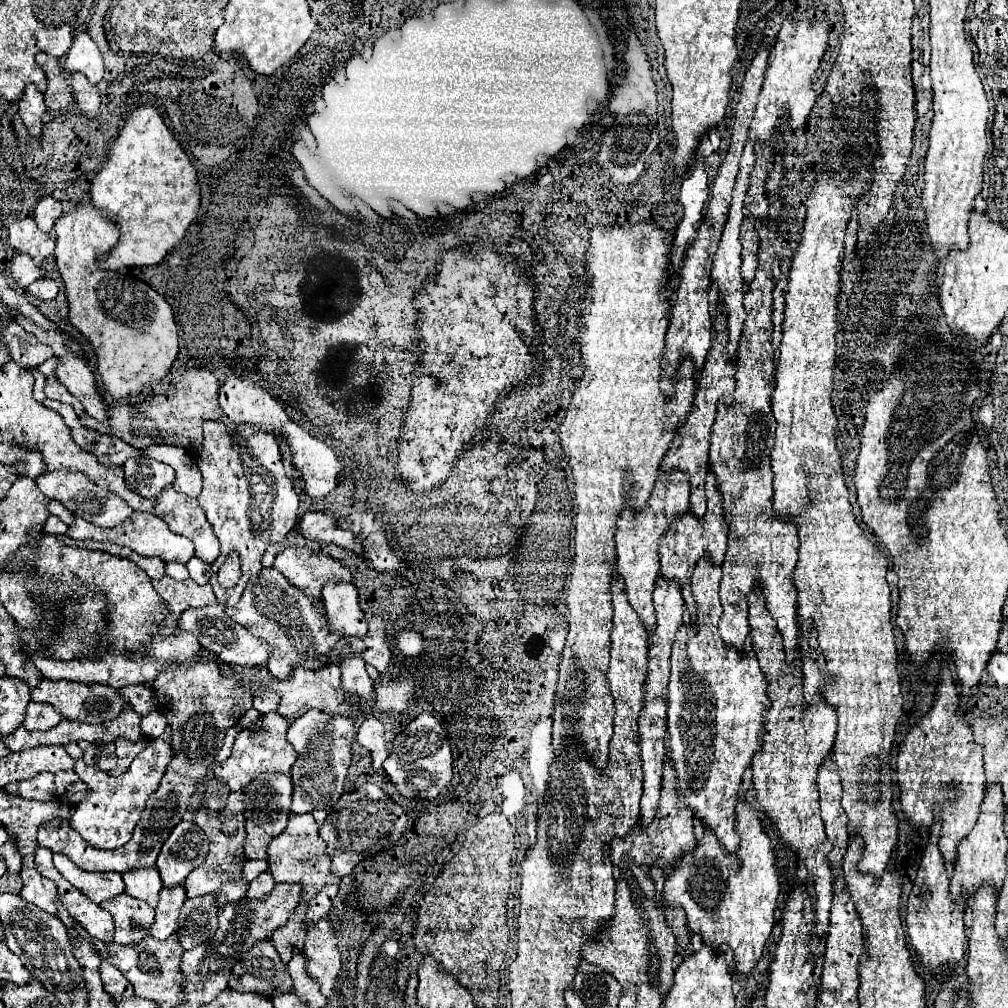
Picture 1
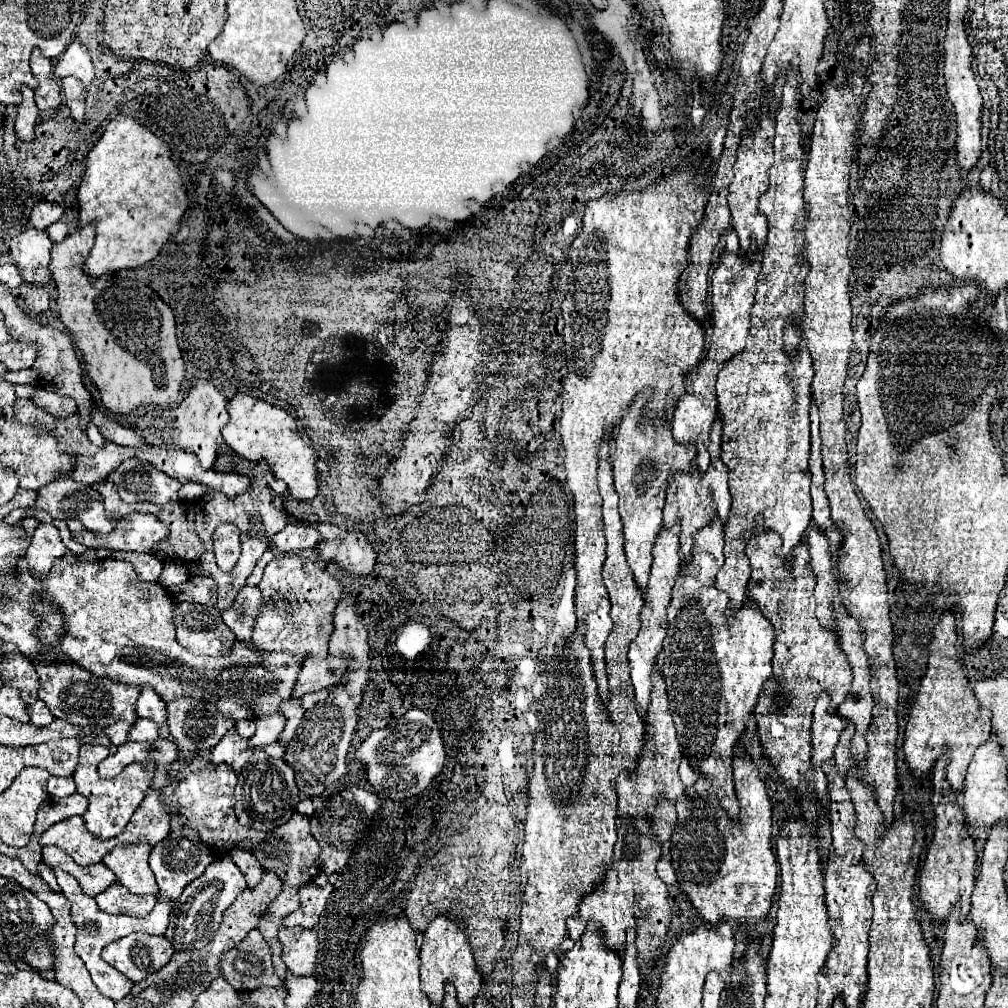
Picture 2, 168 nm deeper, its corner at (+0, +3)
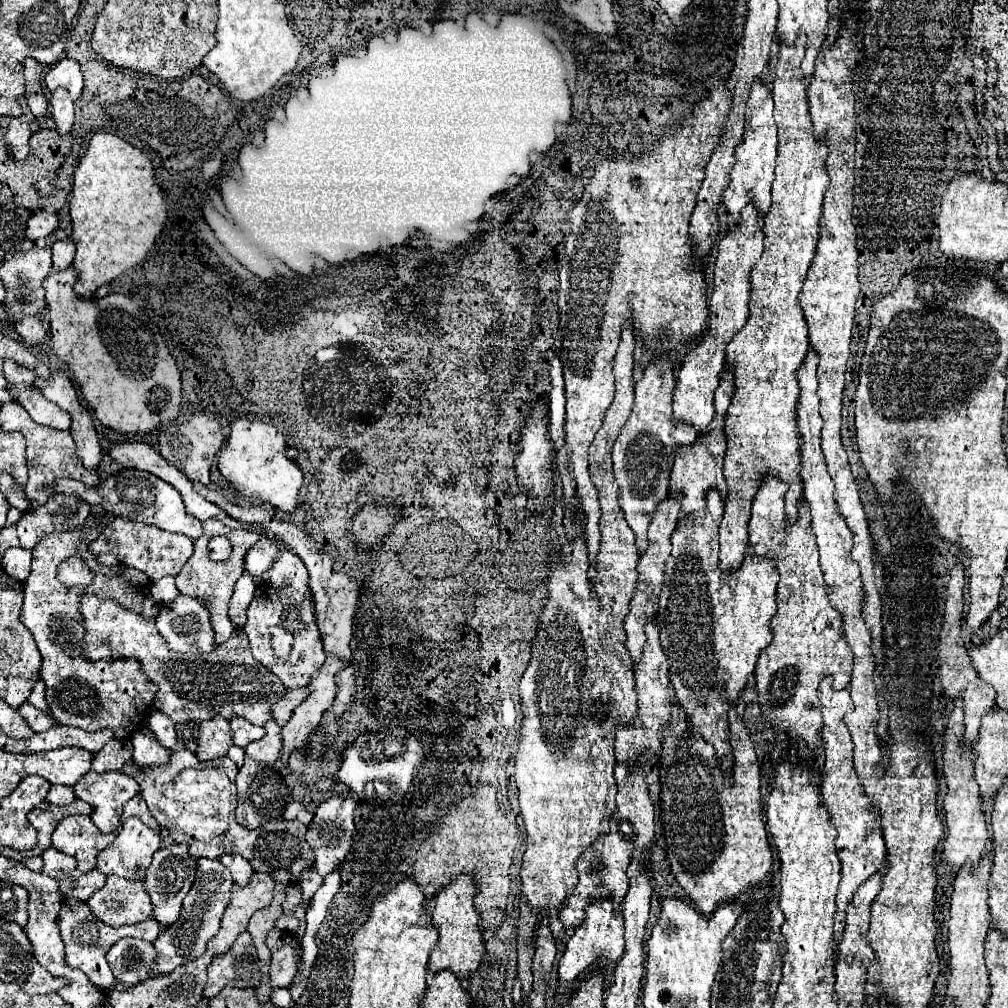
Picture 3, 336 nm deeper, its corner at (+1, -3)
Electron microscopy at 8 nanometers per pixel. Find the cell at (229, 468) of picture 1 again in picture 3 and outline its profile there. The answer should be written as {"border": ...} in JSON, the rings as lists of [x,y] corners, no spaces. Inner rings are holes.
{"border":[[[207,520],[203,524],[203,536],[199,540],[195,540],[195,552],[193,556],[185,562],[183,570],[177,574],[175,578],[175,584],[177,584],[177,590],[185,596],[193,596],[197,600],[203,600],[207,602],[207,610],[209,610],[209,616],[211,616],[211,622],[213,622],[213,632],[215,632],[215,638],[217,638],[217,644],[223,644],[231,632],[235,630],[229,616],[227,616],[227,604],[231,600],[231,594],[233,594],[233,588],[235,588],[235,582],[239,580],[239,576],[245,572],[243,568],[243,558],[245,558],[245,552],[249,550],[249,546],[253,546],[259,538],[263,538],[263,534],[259,532],[245,532],[245,530],[229,530],[225,528],[221,522],[217,520]],[[213,536],[225,536],[229,538],[231,542],[231,556],[223,562],[211,562],[209,560],[209,554],[207,554],[207,544]]]}

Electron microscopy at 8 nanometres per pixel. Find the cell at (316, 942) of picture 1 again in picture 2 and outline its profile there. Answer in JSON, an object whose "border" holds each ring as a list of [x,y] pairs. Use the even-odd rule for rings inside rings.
{"border":[[[280,928],[280,942],[284,944],[282,960],[288,970],[296,976],[314,976],[316,974],[316,956],[318,956],[318,934],[316,930],[306,928]]]}

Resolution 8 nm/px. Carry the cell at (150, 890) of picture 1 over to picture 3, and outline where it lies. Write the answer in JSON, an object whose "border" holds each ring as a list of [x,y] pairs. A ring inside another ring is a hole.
{"border":[[[127,818],[119,836],[99,852],[97,870],[143,882],[145,870],[149,868],[159,842],[161,840],[155,830],[145,826],[139,818]]]}

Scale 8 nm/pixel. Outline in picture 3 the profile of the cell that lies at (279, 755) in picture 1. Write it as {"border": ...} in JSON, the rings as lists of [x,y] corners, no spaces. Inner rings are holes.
{"border":[[[221,716],[199,722],[195,738],[197,738],[197,752],[195,754],[203,762],[225,756],[227,750],[233,746],[229,722]]]}

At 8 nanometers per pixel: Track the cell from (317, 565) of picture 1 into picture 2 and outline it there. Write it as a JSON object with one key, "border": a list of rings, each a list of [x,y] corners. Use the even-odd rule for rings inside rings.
{"border":[[[286,554],[276,556],[264,570],[264,578],[260,580],[258,588],[262,590],[264,598],[270,598],[274,594],[282,594],[284,600],[292,604],[292,612],[282,612],[272,606],[264,606],[260,618],[254,626],[254,642],[270,652],[294,652],[300,660],[308,656],[326,658],[328,656],[328,638],[334,630],[332,616],[334,608],[338,604],[338,598],[342,596],[342,582],[334,576],[326,574],[326,570],[318,568],[312,560],[298,554]]]}

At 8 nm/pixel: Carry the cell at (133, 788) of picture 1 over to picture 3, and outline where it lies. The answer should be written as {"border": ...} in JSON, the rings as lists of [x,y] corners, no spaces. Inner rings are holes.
{"border":[[[89,770],[75,786],[79,800],[93,806],[93,822],[101,832],[113,832],[119,826],[123,804],[139,794],[139,784],[133,776],[121,772]]]}

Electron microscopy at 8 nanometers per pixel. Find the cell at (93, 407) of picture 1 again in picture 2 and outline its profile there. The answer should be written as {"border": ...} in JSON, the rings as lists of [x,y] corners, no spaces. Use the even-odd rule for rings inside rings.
{"border":[[[92,404],[92,422],[100,428],[100,434],[110,442],[116,442],[122,446],[136,446],[136,448],[144,444],[144,440],[134,430],[128,430],[128,428],[120,426],[118,422],[110,420],[106,414],[102,414],[98,410],[96,404]]]}

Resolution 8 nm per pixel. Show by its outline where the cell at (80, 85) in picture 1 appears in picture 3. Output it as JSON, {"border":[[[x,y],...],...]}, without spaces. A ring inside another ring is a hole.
{"border":[[[57,88],[53,92],[49,104],[51,104],[51,114],[53,114],[53,120],[55,120],[57,132],[67,134],[73,126],[73,100],[71,100],[69,92],[63,90],[63,88]]]}

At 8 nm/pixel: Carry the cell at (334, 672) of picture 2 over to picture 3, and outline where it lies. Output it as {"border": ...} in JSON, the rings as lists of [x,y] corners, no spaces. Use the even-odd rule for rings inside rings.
{"border":[[[305,688],[289,690],[277,704],[273,704],[273,710],[271,710],[273,720],[275,720],[279,726],[283,726],[283,724],[291,718],[293,708],[295,708],[297,704],[301,704],[301,702],[305,700],[305,696],[307,696],[307,690],[305,690]]]}

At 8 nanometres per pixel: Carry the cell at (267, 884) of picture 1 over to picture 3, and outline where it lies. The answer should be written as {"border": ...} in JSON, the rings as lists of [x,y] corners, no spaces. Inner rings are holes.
{"border":[[[223,854],[219,856],[219,862],[223,866],[229,868],[235,884],[239,886],[245,886],[249,882],[249,876],[253,874],[253,868],[249,866],[249,862],[243,858],[243,856],[237,856],[237,854]]]}

